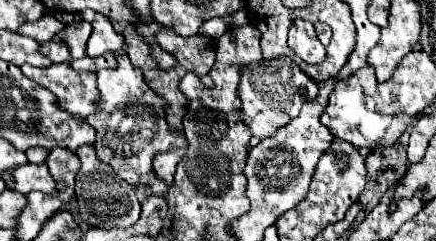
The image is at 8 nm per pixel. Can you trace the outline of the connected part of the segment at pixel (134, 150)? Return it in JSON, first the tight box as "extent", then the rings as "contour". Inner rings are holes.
{"extent":[88,52,180,186],"contour":[[[116,52],[116,56],[118,56],[116,70],[98,72],[102,112],[92,116],[92,120],[88,122],[96,128],[94,148],[98,160],[110,164],[114,172],[130,186],[138,186],[140,178],[152,170],[154,154],[164,152],[168,144],[180,144],[180,136],[172,136],[172,132],[168,132],[164,120],[164,100],[158,100],[158,96],[148,88],[148,84],[144,84],[142,72],[130,64],[124,52]],[[132,116],[136,120],[132,120]],[[136,130],[138,130],[138,140],[136,140]]]}

